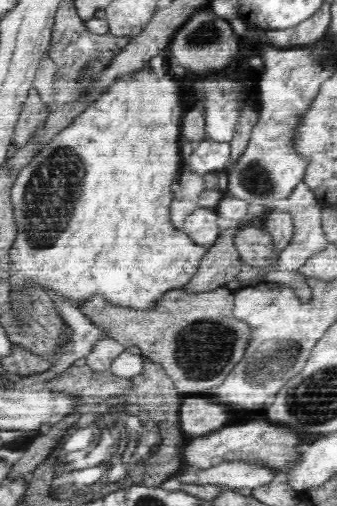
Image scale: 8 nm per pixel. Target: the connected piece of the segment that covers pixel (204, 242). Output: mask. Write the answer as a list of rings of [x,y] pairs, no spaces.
[[[194,207],[181,225],[185,234],[199,246],[213,246],[220,237],[218,213],[212,208]]]

